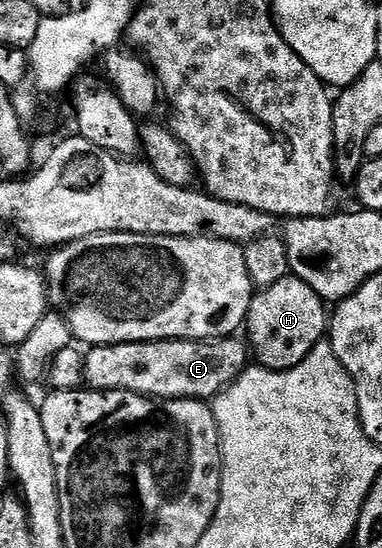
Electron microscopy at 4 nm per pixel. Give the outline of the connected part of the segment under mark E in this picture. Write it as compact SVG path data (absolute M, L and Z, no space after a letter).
M244 337L212 340L165 338L162 342L120 342L114 346L95 346L85 354L84 385L90 390L126 390L147 398L199 398L212 400L222 394L251 362L251 347Z

